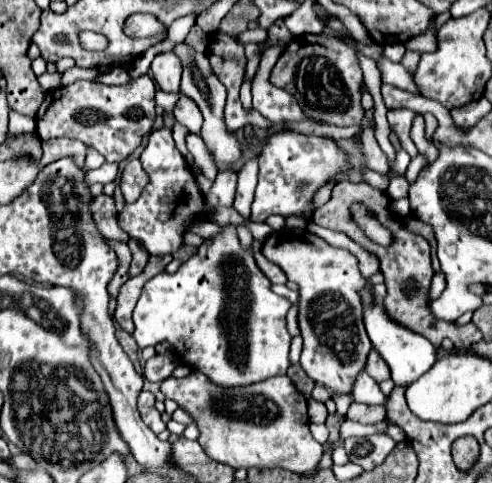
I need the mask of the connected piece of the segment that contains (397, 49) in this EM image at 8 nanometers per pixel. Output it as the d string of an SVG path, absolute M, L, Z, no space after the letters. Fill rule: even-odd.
M389 43L387 45L387 59L393 63L399 63L401 57L405 53L405 45L403 43Z

